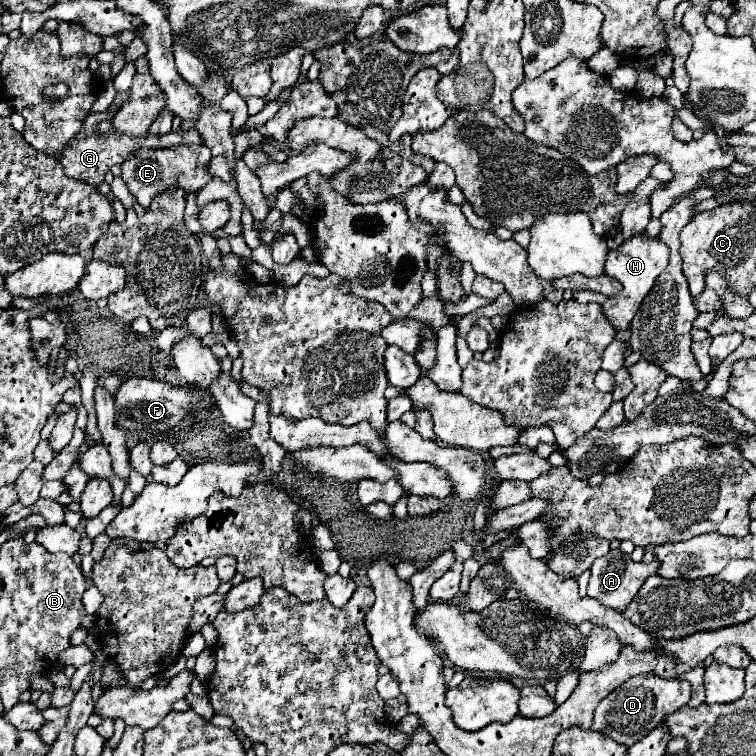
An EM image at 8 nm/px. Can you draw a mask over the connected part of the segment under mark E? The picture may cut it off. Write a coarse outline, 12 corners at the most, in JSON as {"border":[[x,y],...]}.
{"border":[[203,144],[139,148],[121,178],[143,208],[163,188],[211,182]]}

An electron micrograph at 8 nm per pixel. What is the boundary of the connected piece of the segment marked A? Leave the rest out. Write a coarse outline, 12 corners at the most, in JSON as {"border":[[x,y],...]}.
{"border":[[613,548],[591,566],[587,596],[623,612],[659,562]]}

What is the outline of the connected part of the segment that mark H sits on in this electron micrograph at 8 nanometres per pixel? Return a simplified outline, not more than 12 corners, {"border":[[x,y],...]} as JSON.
{"border":[[633,236],[607,254],[605,274],[623,290],[601,304],[627,330],[669,264],[661,240]]}

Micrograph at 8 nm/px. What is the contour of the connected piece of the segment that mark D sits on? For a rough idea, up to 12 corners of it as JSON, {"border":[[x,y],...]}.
{"border":[[639,674],[599,702],[591,730],[625,746],[685,706],[691,684]]}

